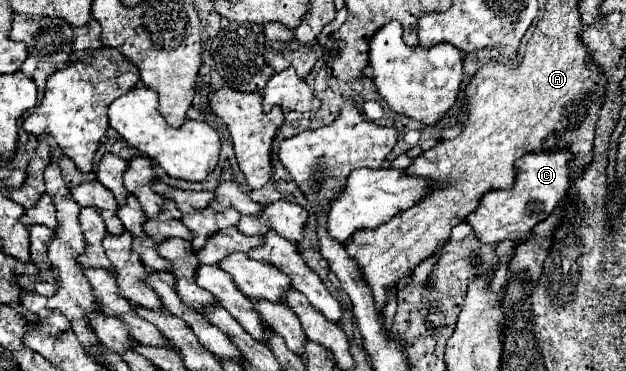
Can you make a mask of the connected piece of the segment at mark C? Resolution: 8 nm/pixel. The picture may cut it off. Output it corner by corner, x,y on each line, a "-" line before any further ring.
537,152
525,154
515,162
515,184
511,190
493,190
487,192
473,214
467,216
467,222
473,226
475,236
485,242
501,242
505,238
521,242
531,236
533,226
547,220
557,208
559,200
569,188
567,162
573,160
569,152

